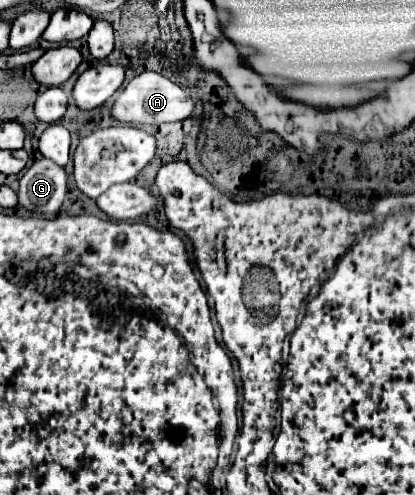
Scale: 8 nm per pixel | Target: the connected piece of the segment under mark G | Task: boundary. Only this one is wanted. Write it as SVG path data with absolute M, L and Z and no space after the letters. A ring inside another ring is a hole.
M48 159L34 161L20 177L16 191L18 207L32 213L54 215L66 197L66 185L66 171L60 165Z

